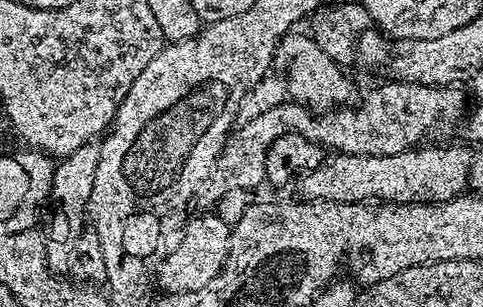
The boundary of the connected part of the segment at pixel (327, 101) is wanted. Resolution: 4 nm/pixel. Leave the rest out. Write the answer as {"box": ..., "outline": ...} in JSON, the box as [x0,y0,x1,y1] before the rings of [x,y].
{"box":[275,33,353,113],"outline":[[[289,33],[276,46],[275,62],[284,66],[286,76],[286,95],[293,103],[307,107],[313,113],[335,111],[353,102],[352,83],[343,75],[341,64],[334,62],[315,43],[311,35]]]}

